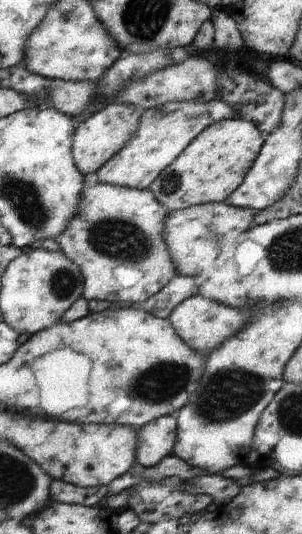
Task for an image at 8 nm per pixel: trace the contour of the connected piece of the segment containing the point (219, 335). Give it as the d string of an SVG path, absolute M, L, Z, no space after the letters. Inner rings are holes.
M195 295L187 298L181 304L177 304L168 319L177 336L185 344L188 344L191 350L200 352L207 357L215 348L219 348L227 338L235 336L239 330L243 329L251 318L253 318L253 307L234 308L223 306L215 300L203 298L203 295Z

